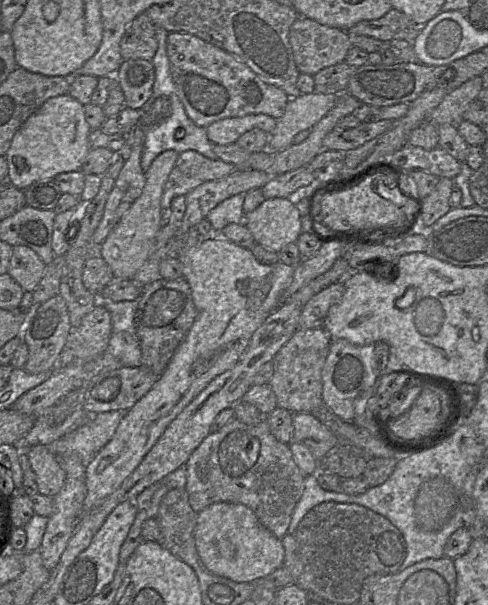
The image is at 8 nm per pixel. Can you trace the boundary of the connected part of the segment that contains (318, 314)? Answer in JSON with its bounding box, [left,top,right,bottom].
[298,280,344,329]

